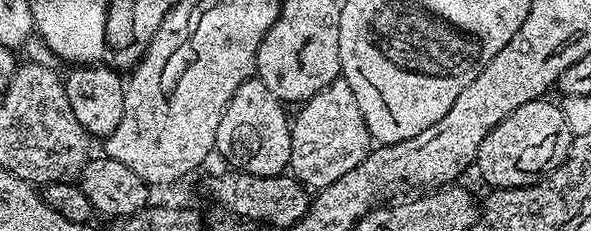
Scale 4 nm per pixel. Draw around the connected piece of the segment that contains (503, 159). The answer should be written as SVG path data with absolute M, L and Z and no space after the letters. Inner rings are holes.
M547 97L535 98L522 104L522 108L514 108L514 112L482 140L474 166L480 169L489 187L513 190L519 186L533 186L564 163L574 135L561 107L548 101Z

